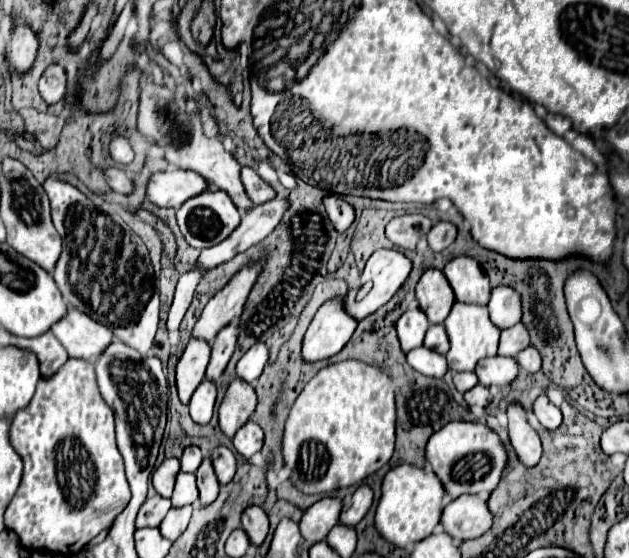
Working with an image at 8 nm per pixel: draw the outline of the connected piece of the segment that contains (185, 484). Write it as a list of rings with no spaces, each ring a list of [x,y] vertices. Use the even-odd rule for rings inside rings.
[[[180,472],[176,478],[174,494],[172,494],[172,506],[180,508],[186,504],[194,504],[198,500],[198,488],[196,488],[196,474],[184,474]]]

